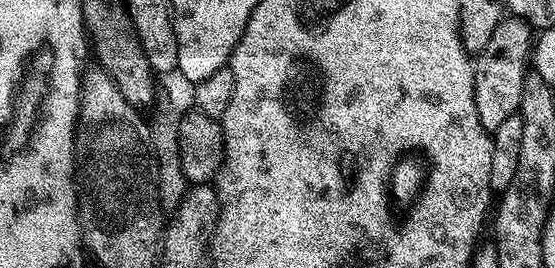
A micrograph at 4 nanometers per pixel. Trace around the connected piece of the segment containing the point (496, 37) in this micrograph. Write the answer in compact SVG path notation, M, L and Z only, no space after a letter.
M505 17L493 29L489 45L478 52L475 65L475 104L477 117L486 131L494 132L519 110L523 96L523 83L529 74L529 60L533 46L533 29L524 19Z

